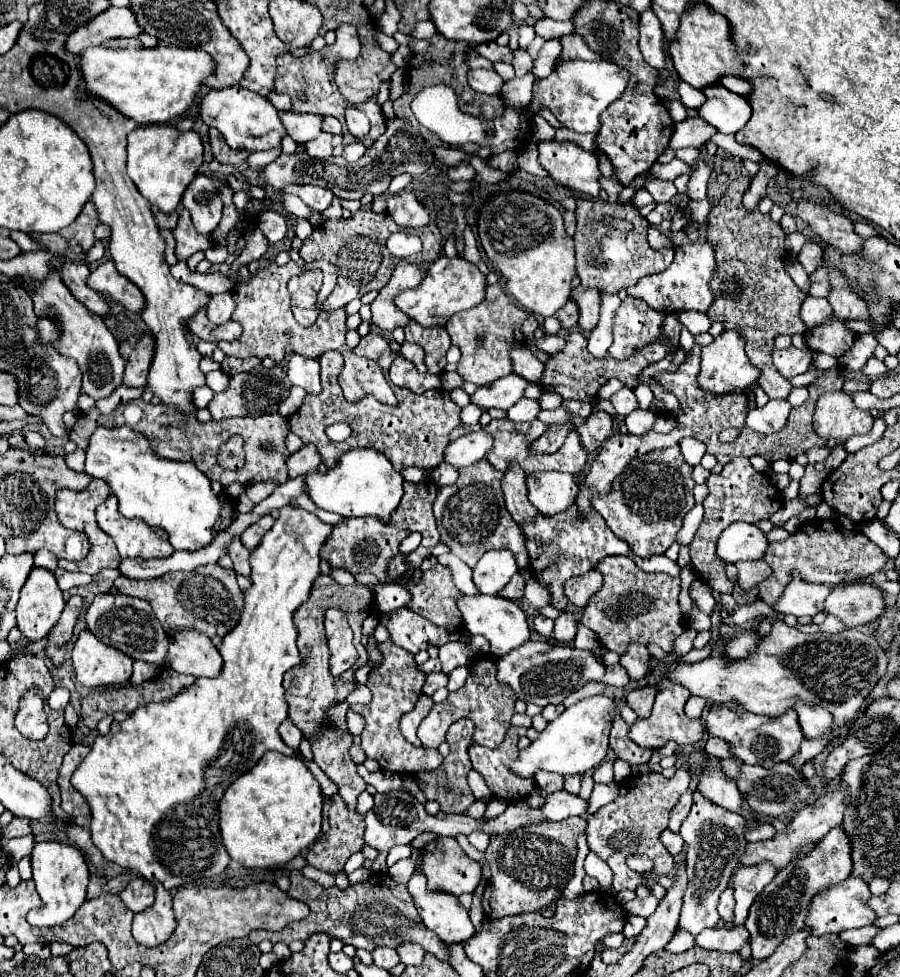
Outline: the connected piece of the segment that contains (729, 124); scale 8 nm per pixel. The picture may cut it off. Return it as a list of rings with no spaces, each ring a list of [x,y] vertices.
[[[721,84],[705,88],[703,94],[707,96],[707,102],[699,108],[699,116],[715,126],[719,132],[737,134],[747,124],[751,108],[743,96],[729,92]]]

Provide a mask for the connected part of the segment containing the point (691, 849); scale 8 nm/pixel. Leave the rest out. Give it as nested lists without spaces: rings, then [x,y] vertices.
[[[695,790],[691,812],[681,828],[685,830],[685,842],[687,842],[685,860],[687,860],[689,884],[683,896],[683,910],[677,928],[689,930],[691,934],[699,934],[705,928],[717,928],[721,920],[717,912],[717,900],[719,894],[729,884],[733,870],[739,866],[739,858],[745,854],[747,820],[741,814],[733,814],[713,804],[711,800],[705,800],[705,796],[701,796],[701,792]]]

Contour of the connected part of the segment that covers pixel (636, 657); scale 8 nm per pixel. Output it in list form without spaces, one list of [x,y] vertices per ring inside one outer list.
[[[631,644],[627,652],[621,656],[621,664],[627,668],[631,680],[643,680],[649,670],[649,652],[641,644]]]

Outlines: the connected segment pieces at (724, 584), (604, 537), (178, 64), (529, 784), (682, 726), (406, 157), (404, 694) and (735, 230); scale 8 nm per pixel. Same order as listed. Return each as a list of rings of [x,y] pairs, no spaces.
[[[735,458],[729,464],[725,464],[721,474],[709,476],[707,488],[709,488],[709,496],[703,500],[705,516],[699,530],[695,532],[693,542],[689,544],[691,566],[695,568],[695,574],[699,576],[699,580],[709,584],[711,590],[719,594],[733,594],[733,588],[737,582],[727,578],[727,570],[725,570],[727,564],[721,564],[721,560],[717,560],[717,536],[725,528],[729,528],[729,524],[737,520],[759,522],[759,520],[771,518],[783,506],[783,498],[781,498],[781,492],[771,484],[769,476],[763,472],[757,472],[751,466],[749,458]]]
[[[573,506],[567,512],[557,514],[557,516],[543,516],[541,514],[541,516],[537,516],[537,520],[533,524],[523,524],[521,530],[527,536],[531,570],[535,574],[535,578],[551,590],[553,606],[557,606],[561,610],[567,606],[567,598],[563,594],[563,584],[573,576],[589,572],[605,556],[611,556],[611,554],[623,554],[623,556],[633,558],[633,562],[645,572],[667,572],[673,578],[679,578],[679,574],[681,574],[679,564],[669,560],[665,554],[651,556],[651,558],[633,556],[633,550],[629,548],[629,544],[625,544],[625,540],[619,540],[617,536],[613,536],[613,532],[609,532],[609,526],[605,524],[605,520],[601,520],[601,516],[597,516],[597,512],[591,512],[585,520],[579,522],[577,520],[577,506]]]
[[[105,46],[87,48],[81,54],[81,72],[87,82],[87,90],[109,104],[113,104],[123,116],[133,118],[141,124],[171,124],[183,118],[195,104],[195,94],[201,90],[205,78],[213,76],[215,60],[201,52],[201,48],[177,48],[177,46],[155,46],[155,48],[119,48],[111,50]]]
[[[513,726],[507,732],[505,742],[495,750],[477,746],[477,744],[471,744],[471,748],[469,748],[473,768],[483,774],[483,778],[495,798],[515,802],[519,798],[529,796],[537,788],[535,778],[523,780],[521,776],[513,776],[513,772],[509,772],[509,762],[513,764],[513,760],[517,760],[517,756],[519,756],[517,742],[521,736],[525,736],[525,732],[527,732],[527,728]]]
[[[673,686],[673,688],[661,690],[657,694],[657,698],[655,698],[655,706],[653,706],[651,716],[647,720],[637,720],[631,726],[629,738],[633,742],[641,744],[643,748],[651,748],[651,750],[665,746],[669,740],[675,740],[679,746],[691,746],[691,744],[697,744],[699,740],[703,740],[701,720],[691,720],[683,712],[683,706],[685,706],[687,698],[689,698],[689,690],[681,688],[681,686]]]
[[[389,120],[387,130],[383,136],[379,136],[371,148],[357,160],[357,162],[347,162],[343,156],[331,156],[329,160],[309,160],[307,152],[301,154],[281,154],[275,162],[265,166],[261,174],[263,184],[271,184],[273,188],[281,190],[291,184],[315,184],[329,188],[337,198],[341,200],[361,200],[365,194],[373,196],[383,196],[389,188],[391,178],[397,174],[409,172],[411,176],[423,174],[431,164],[433,164],[433,152],[423,140],[421,132],[415,130],[409,122],[403,120]]]
[[[391,640],[377,644],[383,660],[377,664],[367,680],[367,688],[371,690],[371,702],[369,704],[351,704],[351,710],[361,714],[365,718],[365,728],[361,732],[361,748],[365,750],[367,758],[373,758],[379,762],[379,766],[393,774],[417,774],[421,770],[435,770],[441,766],[443,756],[435,748],[415,748],[409,744],[399,730],[399,716],[403,712],[413,710],[413,702],[423,694],[423,684],[427,680],[427,674],[419,668],[413,654],[405,652],[403,648],[395,646]]]
[[[739,176],[727,186],[725,196],[709,212],[707,238],[715,244],[717,260],[721,262],[719,276],[713,280],[713,292],[719,296],[707,310],[713,322],[725,322],[725,328],[741,330],[747,340],[747,356],[757,368],[761,368],[759,386],[769,398],[787,398],[793,390],[791,382],[785,380],[771,360],[773,338],[777,334],[797,334],[803,332],[803,322],[799,310],[807,294],[803,294],[785,270],[785,232],[771,220],[771,216],[761,212],[747,212],[741,206],[741,196],[749,188],[749,178]]]

